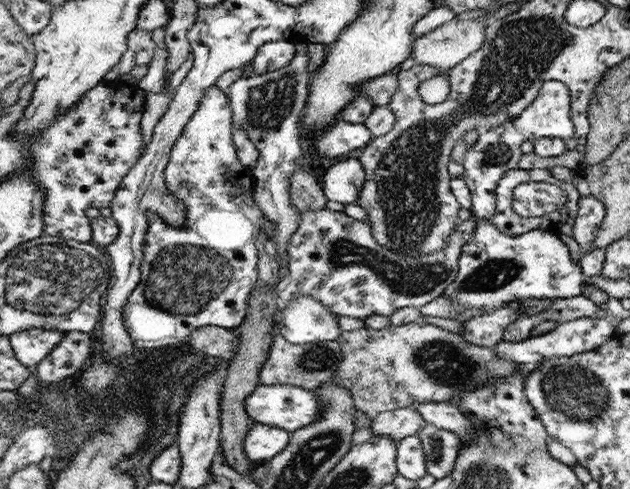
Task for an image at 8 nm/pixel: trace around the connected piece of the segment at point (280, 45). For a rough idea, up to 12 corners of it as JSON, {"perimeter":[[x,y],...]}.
{"perimeter":[[270,41],[251,61],[256,74],[293,63],[294,42]]}

